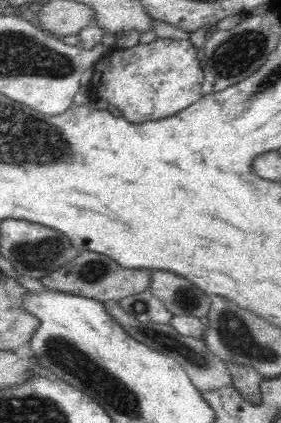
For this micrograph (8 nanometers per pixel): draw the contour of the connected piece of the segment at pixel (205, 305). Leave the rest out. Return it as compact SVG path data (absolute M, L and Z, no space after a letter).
M165 270L151 271L151 293L162 301L162 304L169 309L174 315L191 316L191 317L205 317L209 313L211 307L210 294L203 293L199 287L191 283L186 277L171 273Z

